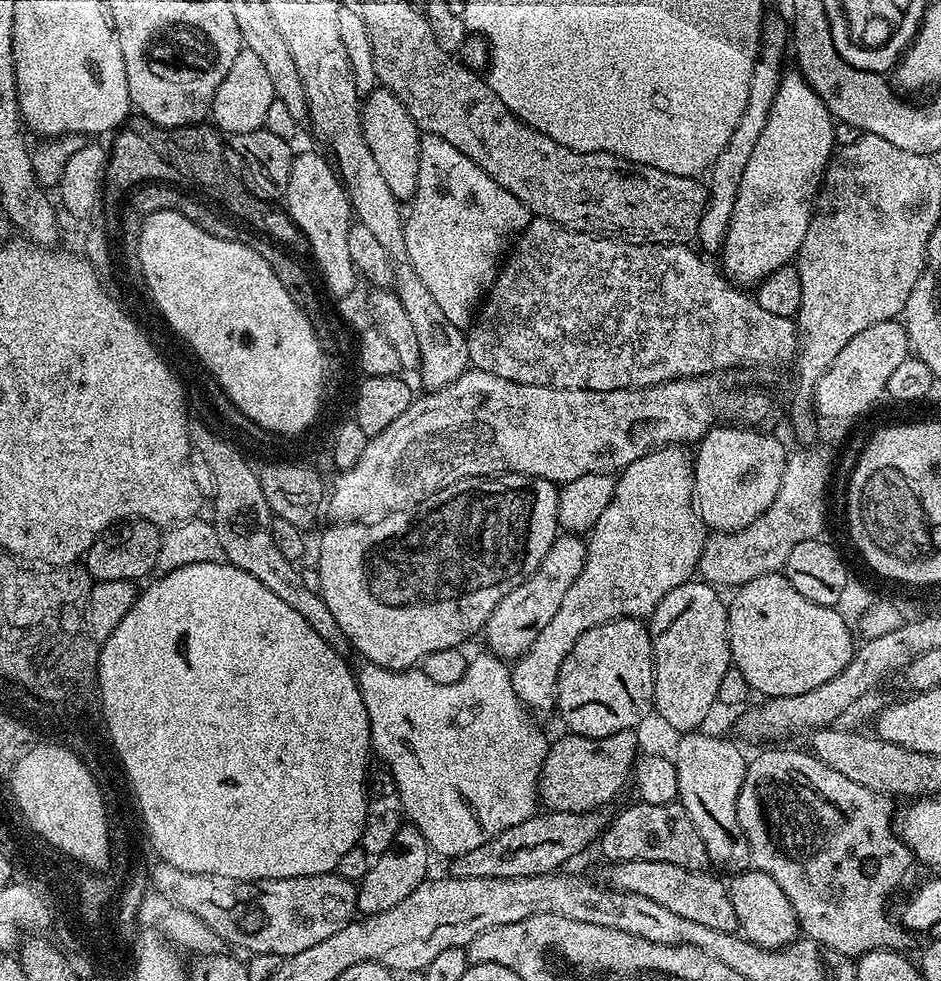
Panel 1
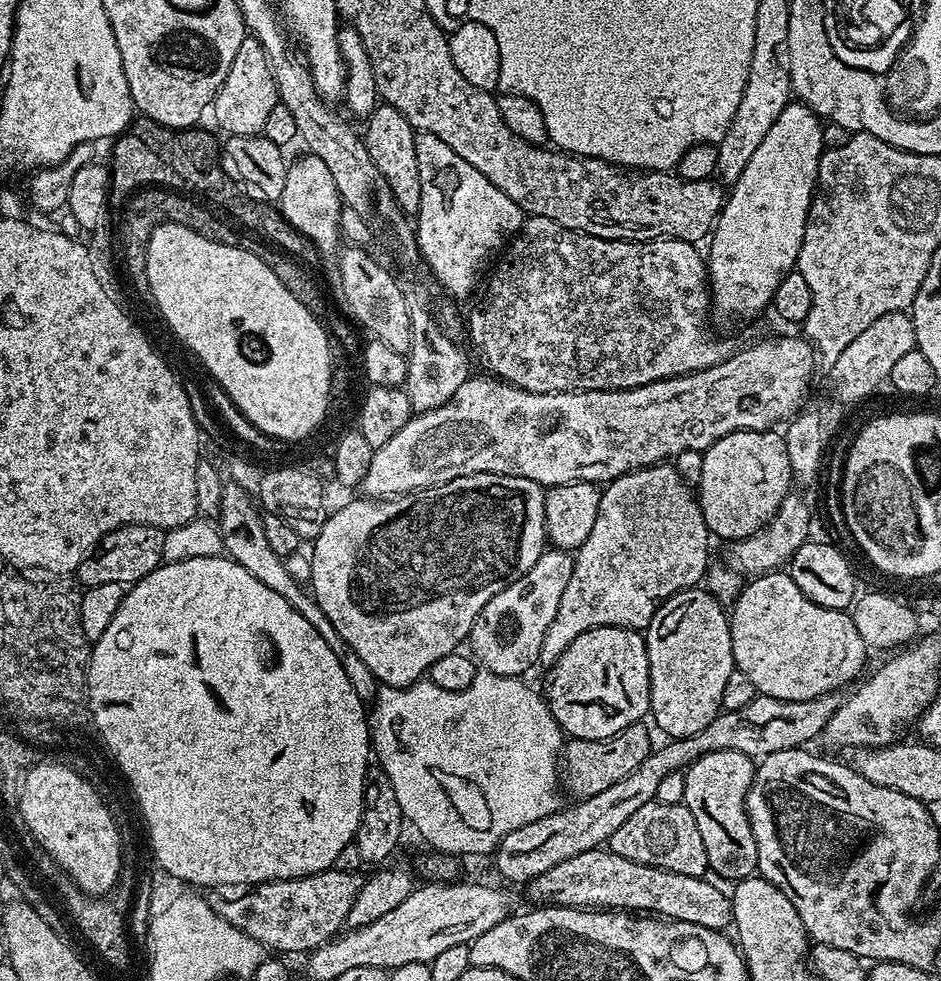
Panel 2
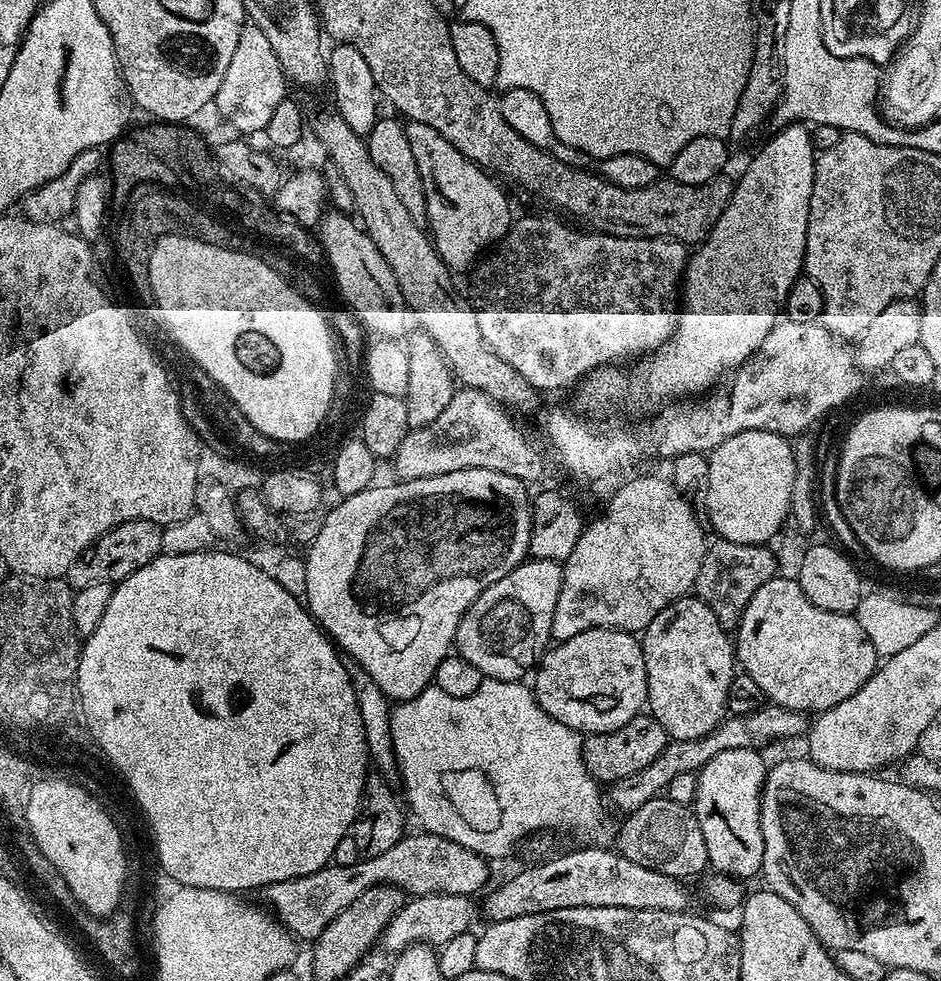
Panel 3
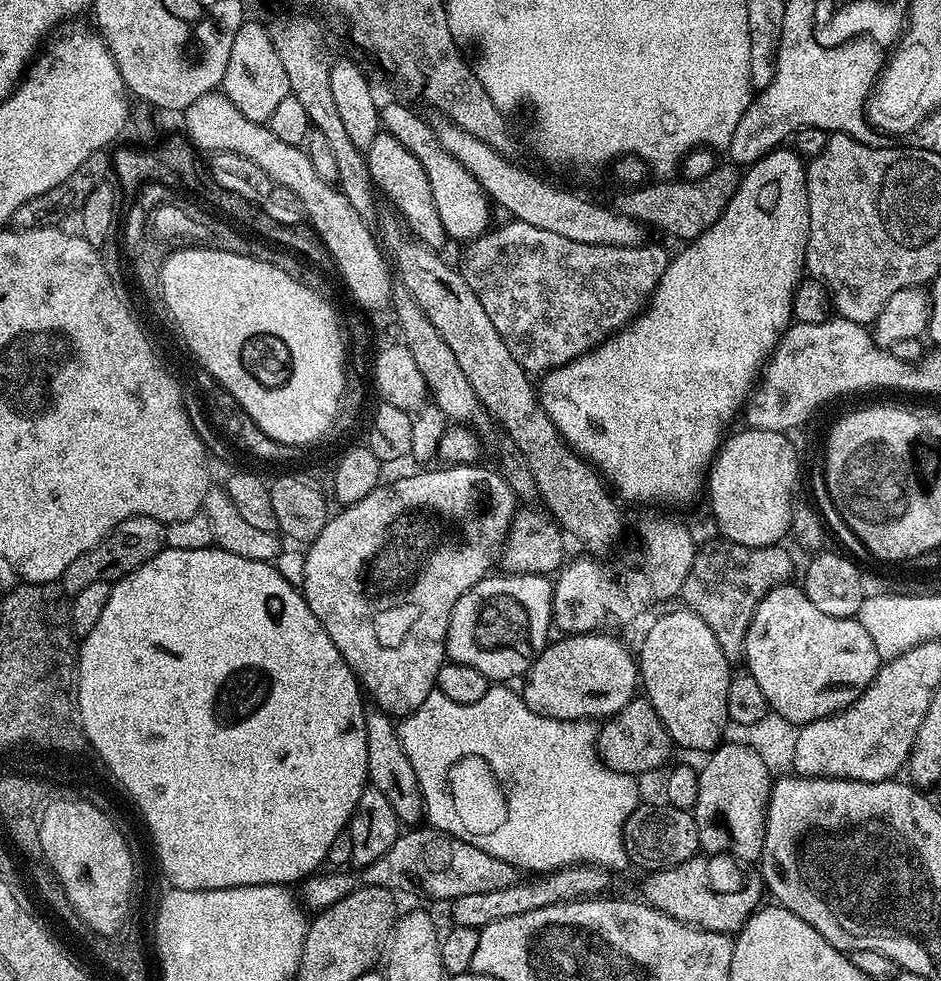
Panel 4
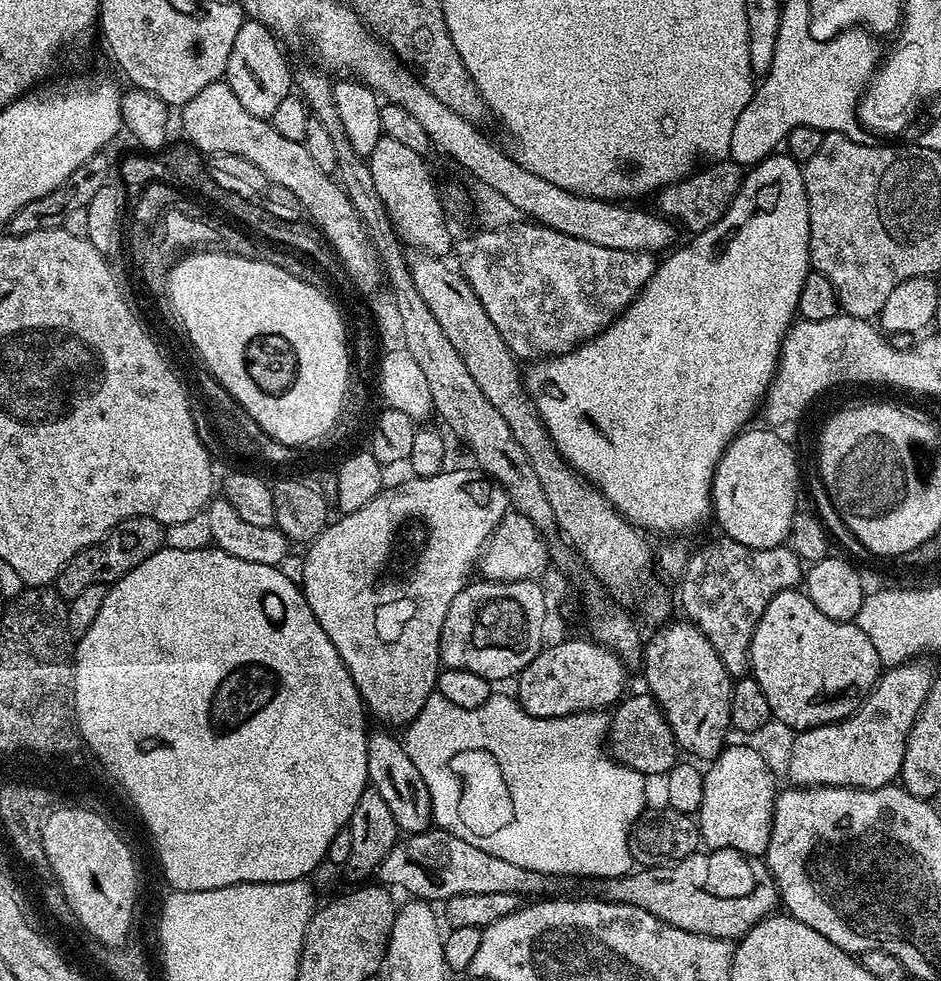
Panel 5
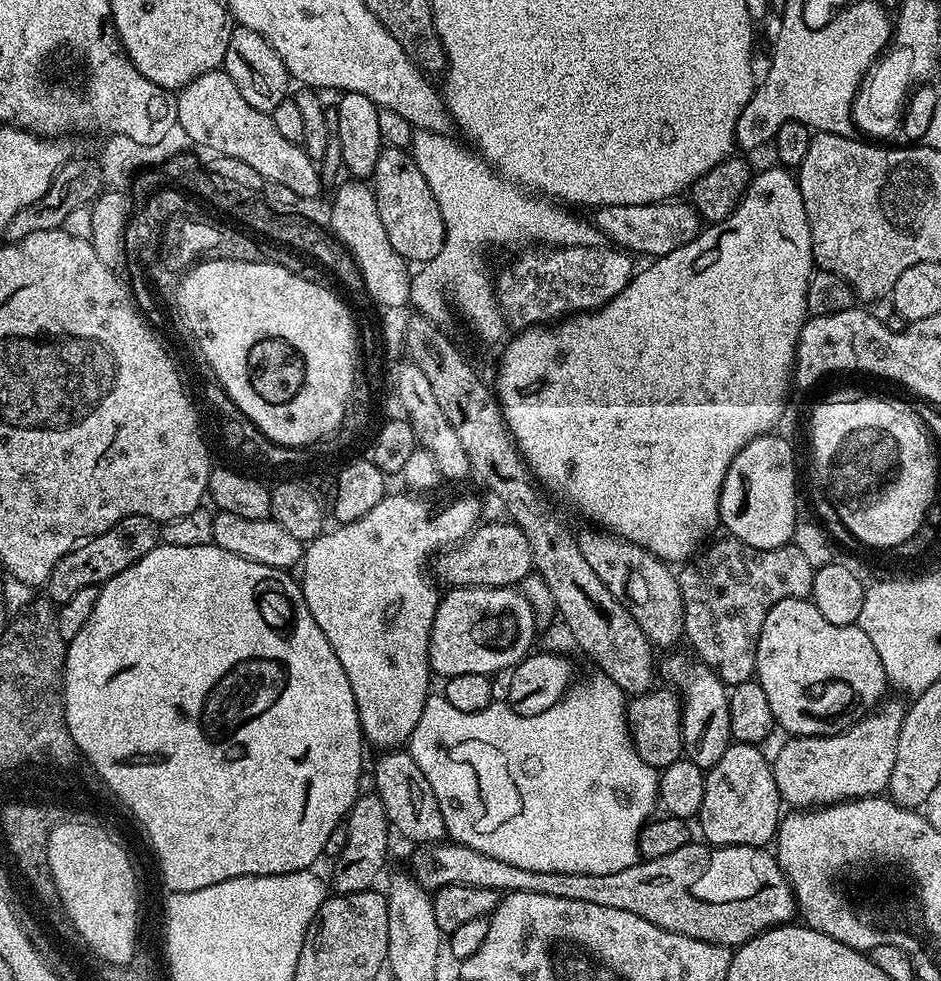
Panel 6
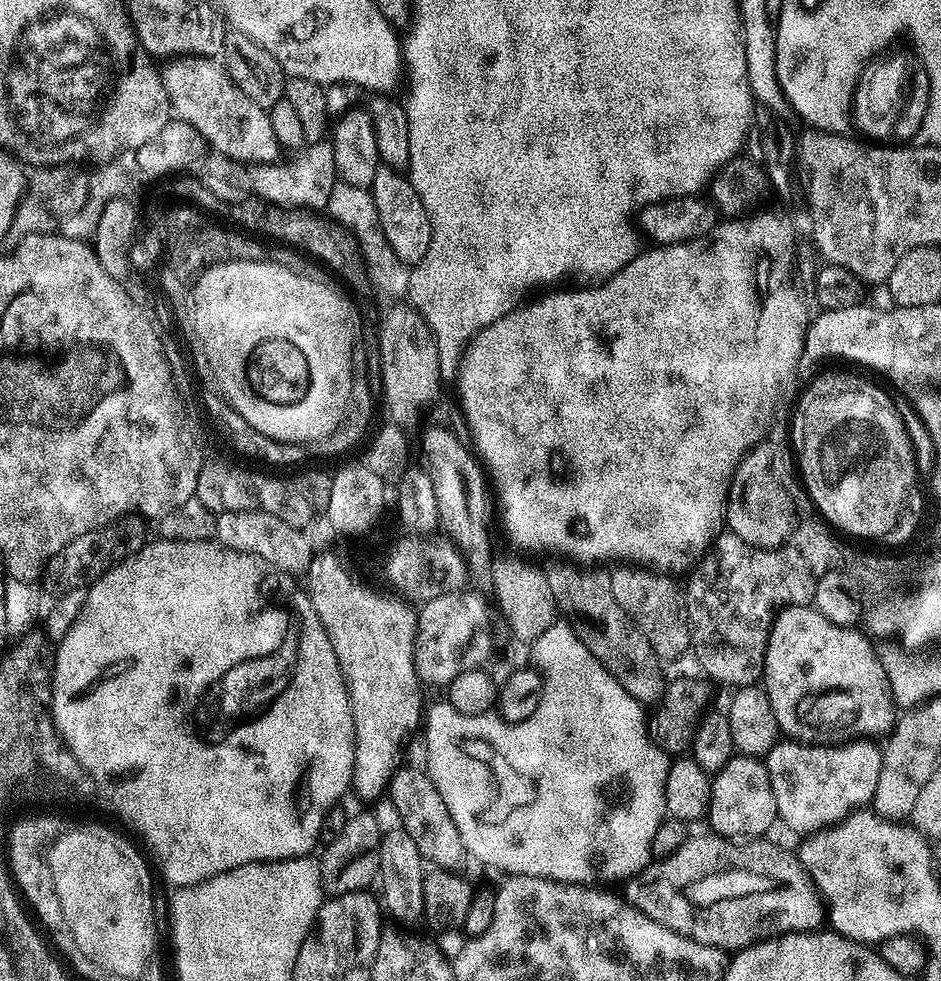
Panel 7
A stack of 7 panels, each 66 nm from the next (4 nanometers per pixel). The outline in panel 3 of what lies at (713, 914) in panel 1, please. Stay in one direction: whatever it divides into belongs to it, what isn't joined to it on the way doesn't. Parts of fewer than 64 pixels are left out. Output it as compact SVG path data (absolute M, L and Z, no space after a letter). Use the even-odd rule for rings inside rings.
M576 848L553 860L544 860L541 864L532 864L529 868L522 869L517 876L502 881L492 893L489 891L483 897L482 916L488 922L506 922L506 918L526 918L526 914L598 906L630 910L689 911L688 892L684 889L683 879L658 874L658 870L646 870L646 866L638 866L638 862L630 862L630 858L609 848Z

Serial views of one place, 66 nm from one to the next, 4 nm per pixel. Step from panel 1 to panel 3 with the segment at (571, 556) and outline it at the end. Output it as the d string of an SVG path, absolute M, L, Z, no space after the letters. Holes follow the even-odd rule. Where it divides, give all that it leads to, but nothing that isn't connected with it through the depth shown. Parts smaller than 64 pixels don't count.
M529 558L520 564L506 578L498 578L468 607L466 614L461 616L456 631L455 651L466 662L478 666L478 670L489 680L525 679L524 675L535 669L539 659L544 655L552 640L552 623L554 622L554 606L558 606L558 590L562 590L564 566L558 560L538 560Z

